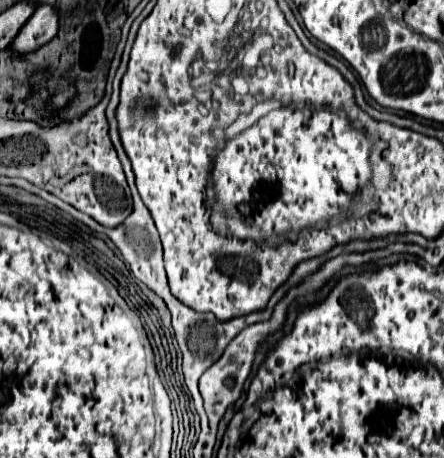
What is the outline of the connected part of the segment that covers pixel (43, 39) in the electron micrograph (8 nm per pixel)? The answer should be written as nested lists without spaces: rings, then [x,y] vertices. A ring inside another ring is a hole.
[[[40,5],[36,13],[30,17],[30,21],[16,35],[12,49],[20,53],[36,51],[40,45],[48,43],[58,33],[58,23],[60,13],[52,5]]]

